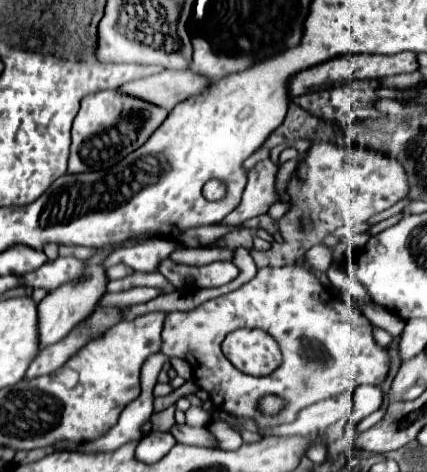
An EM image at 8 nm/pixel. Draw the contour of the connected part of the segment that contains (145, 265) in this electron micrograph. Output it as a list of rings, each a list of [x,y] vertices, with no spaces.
[[[150,238],[144,244],[114,251],[103,265],[106,270],[116,264],[126,264],[136,272],[156,272],[160,262],[169,257],[175,246],[175,242],[169,238]]]

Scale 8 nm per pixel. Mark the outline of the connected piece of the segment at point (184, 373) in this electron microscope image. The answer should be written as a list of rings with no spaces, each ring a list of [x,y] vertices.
[[[172,358],[170,364],[172,364],[172,368],[176,370],[178,376],[182,376],[184,380],[192,380],[192,366],[188,362],[182,362],[180,358]]]

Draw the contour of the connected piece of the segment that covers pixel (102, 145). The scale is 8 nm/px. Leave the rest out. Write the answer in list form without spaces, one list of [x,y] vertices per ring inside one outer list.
[[[100,90],[84,96],[72,124],[72,148],[68,172],[90,172],[116,164],[120,158],[140,148],[166,116],[168,112],[164,108],[128,96],[120,90]]]

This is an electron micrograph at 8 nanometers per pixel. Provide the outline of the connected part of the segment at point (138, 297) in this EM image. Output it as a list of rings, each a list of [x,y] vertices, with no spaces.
[[[130,288],[128,292],[122,294],[104,294],[98,302],[98,306],[130,306],[130,304],[140,304],[140,302],[148,302],[152,298],[160,296],[160,292],[156,288]]]

